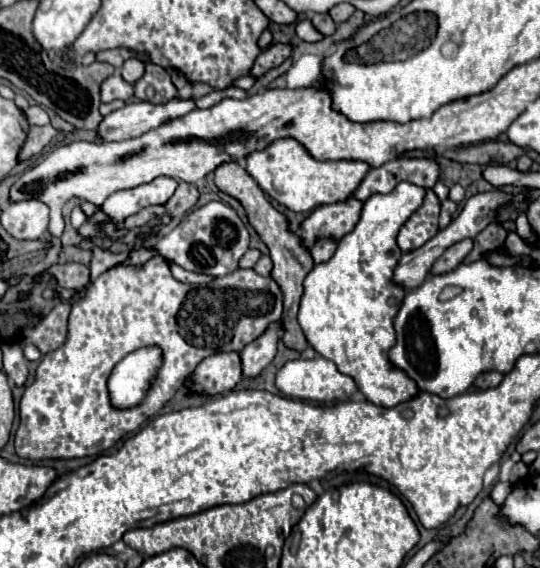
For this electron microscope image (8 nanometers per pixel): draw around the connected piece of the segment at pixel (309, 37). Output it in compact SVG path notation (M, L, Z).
M308 19L298 21L298 25L296 25L296 35L298 35L302 41L308 41L308 43L316 43L316 41L322 41L322 39L324 39L324 35L318 33Z

